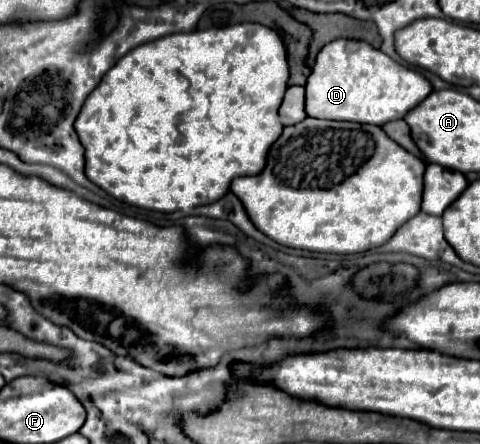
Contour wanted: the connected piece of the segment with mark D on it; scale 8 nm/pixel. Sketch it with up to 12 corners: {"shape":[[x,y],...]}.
{"shape":[[334,39],[304,89],[310,117],[384,125],[430,95],[418,71]]}

